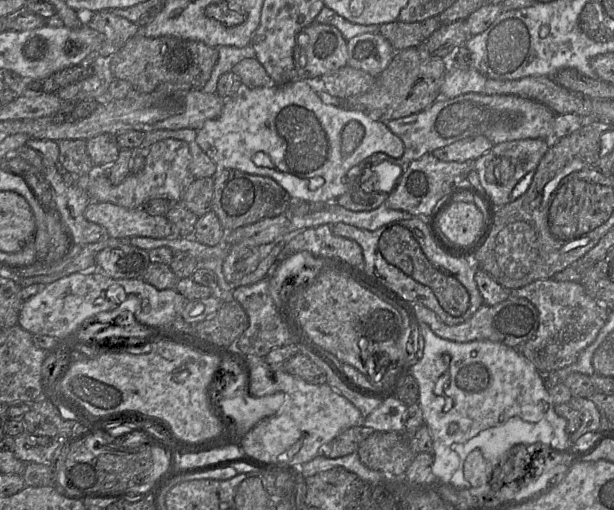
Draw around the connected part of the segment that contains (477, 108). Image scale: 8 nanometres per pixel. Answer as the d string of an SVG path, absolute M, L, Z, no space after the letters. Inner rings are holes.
M466 93L453 98L440 97L418 113L386 122L390 131L404 143L402 157L396 159L397 164L383 161L360 168L354 173L354 183L356 188L360 186L365 193L390 194L412 161L466 138L484 136L494 145L520 139L557 141L553 140L555 116L544 104L516 95ZM368 178L371 180L370 187L366 185Z

